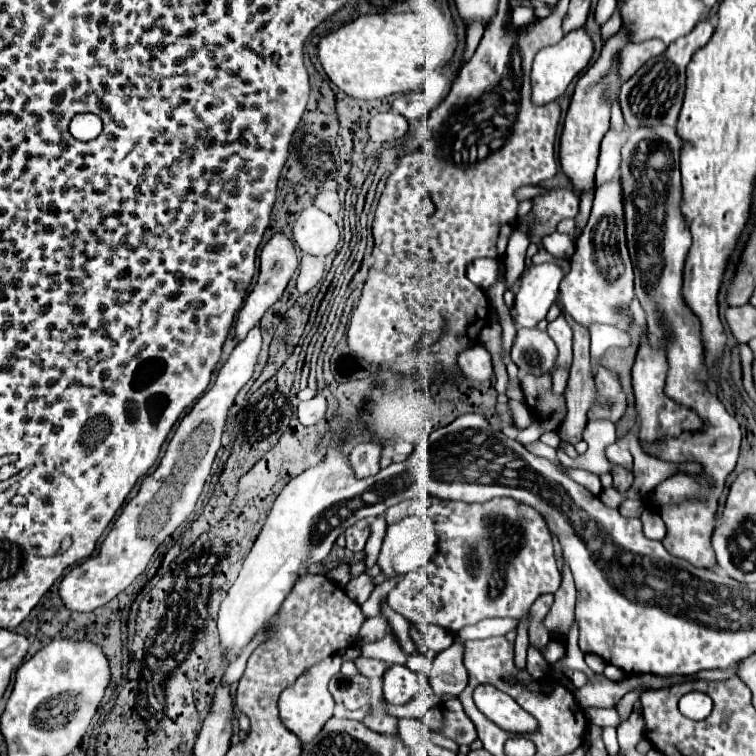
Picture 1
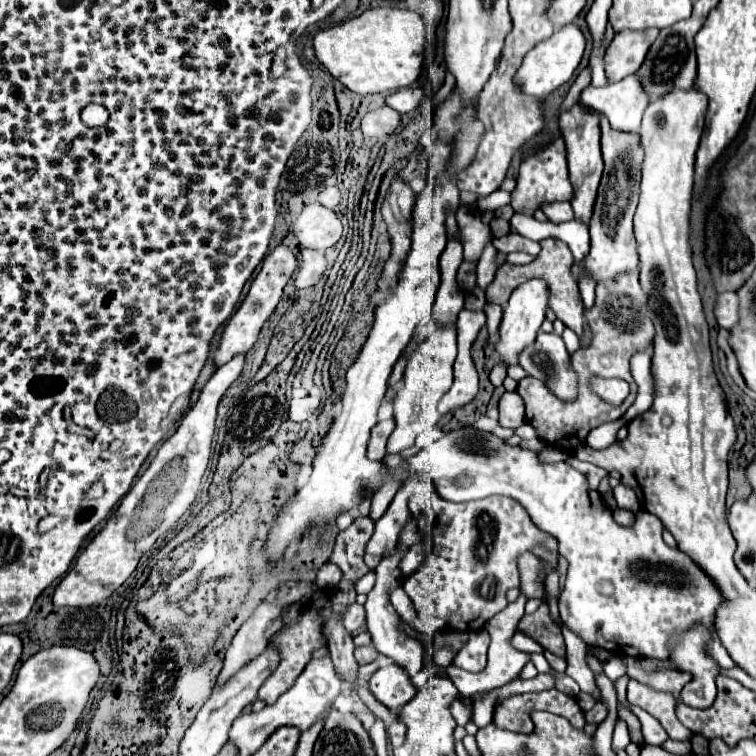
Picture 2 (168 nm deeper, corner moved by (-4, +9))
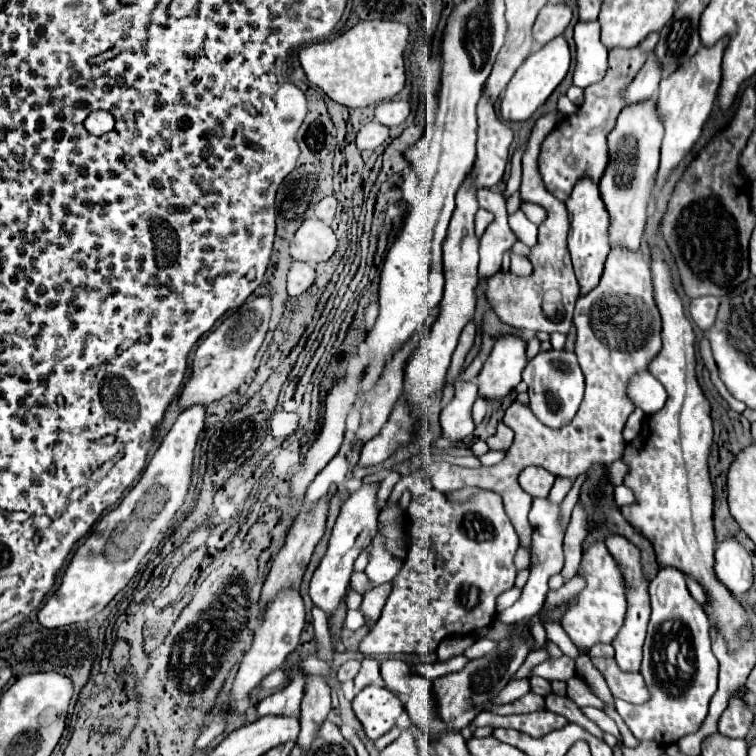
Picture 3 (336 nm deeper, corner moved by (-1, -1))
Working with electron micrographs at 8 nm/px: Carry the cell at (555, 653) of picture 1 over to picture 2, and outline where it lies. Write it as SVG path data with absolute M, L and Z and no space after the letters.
M516 632L516 634L510 638L510 644L512 644L516 650L520 650L520 652L544 652L544 648L542 648L536 640L532 640L530 636L526 636L526 634L522 634L522 632Z

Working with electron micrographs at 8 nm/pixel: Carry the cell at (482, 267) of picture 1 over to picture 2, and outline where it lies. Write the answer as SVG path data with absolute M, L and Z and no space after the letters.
M466 206L456 212L456 220L464 238L464 260L478 260L484 250L484 244L490 240L490 228L480 226L478 214L470 212Z

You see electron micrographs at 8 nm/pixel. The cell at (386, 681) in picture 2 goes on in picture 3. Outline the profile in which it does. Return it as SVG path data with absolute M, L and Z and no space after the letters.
M367 686L355 696L353 710L361 720L367 736L377 740L395 726L397 718L405 712L405 706L399 696L385 686Z

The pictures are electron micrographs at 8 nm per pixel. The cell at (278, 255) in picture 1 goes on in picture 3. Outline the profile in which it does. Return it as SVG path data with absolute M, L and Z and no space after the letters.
M257 296L255 300L245 304L247 310L239 310L239 314L227 316L217 330L207 334L207 338L199 344L193 358L193 374L181 392L181 408L189 408L193 404L211 404L237 386L241 386L253 366L253 358L263 344L269 316L271 316L271 296Z

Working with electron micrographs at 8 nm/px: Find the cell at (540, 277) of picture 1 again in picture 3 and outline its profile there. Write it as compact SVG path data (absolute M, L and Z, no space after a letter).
M505 334L497 338L479 372L479 394L487 400L503 398L521 382L525 364L527 344L517 334Z

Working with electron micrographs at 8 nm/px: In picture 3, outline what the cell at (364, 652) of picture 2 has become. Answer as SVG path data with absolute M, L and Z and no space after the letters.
M349 660L349 662L345 662L345 664L339 668L339 672L337 672L337 680L339 680L339 682L353 680L353 678L357 676L359 668L361 668L361 662L359 662L359 660Z

